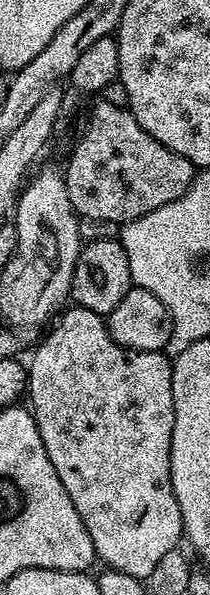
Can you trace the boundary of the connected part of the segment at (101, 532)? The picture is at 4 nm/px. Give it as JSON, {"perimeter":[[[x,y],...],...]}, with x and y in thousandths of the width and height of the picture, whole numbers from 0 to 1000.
{"perimeter":[[[319,518],[271,534],[271,539],[276,548],[224,563],[219,575],[167,590],[162,602],[148,603],[143,613],[133,612],[138,686],[162,696],[162,709],[181,713],[190,738],[210,745],[210,758],[229,765],[248,785],[267,788],[267,798],[286,805],[305,825],[343,839],[343,845],[438,906],[462,941],[490,943],[505,948],[490,951],[519,953],[548,963],[690,973],[705,966],[724,966],[743,946],[762,946],[771,934],[800,933],[800,926],[852,921],[876,903],[857,852],[838,845],[838,832],[810,810],[810,746],[829,729],[829,672],[819,671],[819,624],[829,617],[814,602],[786,592],[643,593],[586,587],[524,568],[510,541],[471,528],[414,519]]]}

